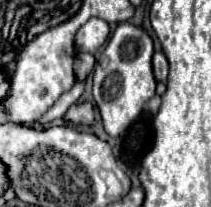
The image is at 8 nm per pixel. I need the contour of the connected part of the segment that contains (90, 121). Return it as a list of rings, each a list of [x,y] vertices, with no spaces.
[[[88,101],[82,103],[72,103],[68,107],[68,111],[64,113],[64,121],[74,123],[74,125],[86,125],[86,127],[94,127],[96,125],[96,117],[94,117],[94,105]]]

